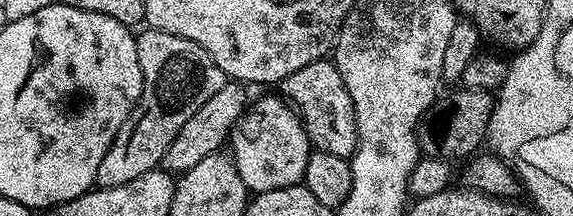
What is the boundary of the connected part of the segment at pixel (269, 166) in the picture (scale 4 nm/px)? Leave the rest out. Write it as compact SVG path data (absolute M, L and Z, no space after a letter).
M284 97L261 98L246 106L243 116L229 133L227 143L235 168L250 192L262 194L296 186L305 177L311 143L300 114Z

